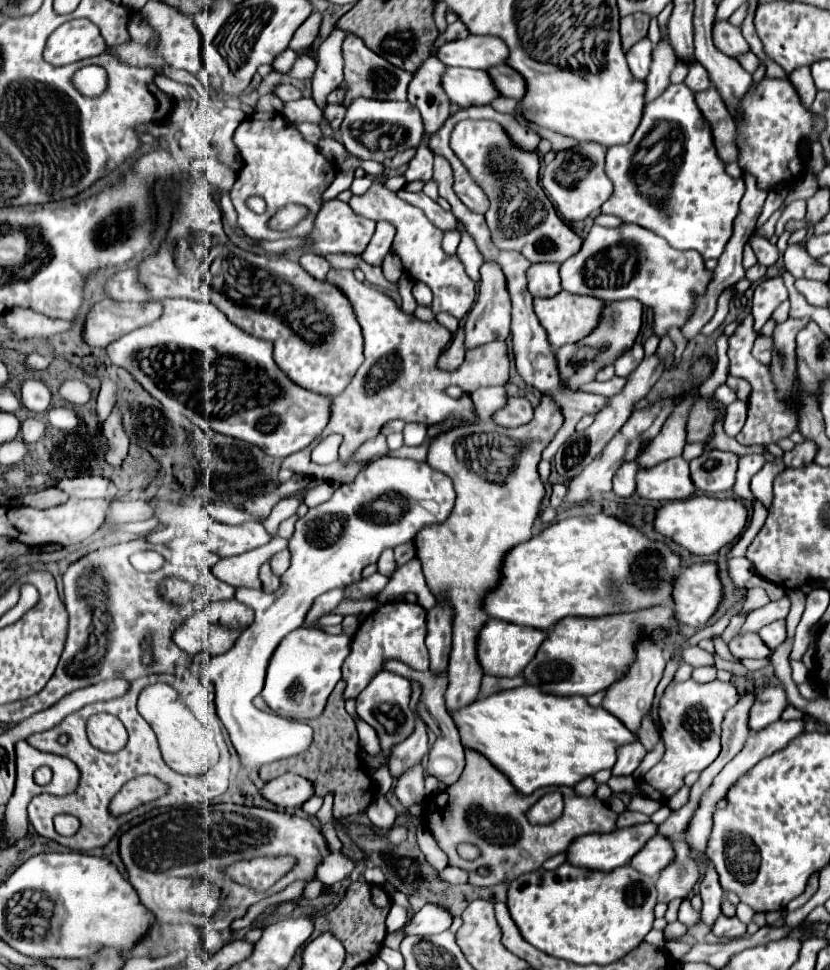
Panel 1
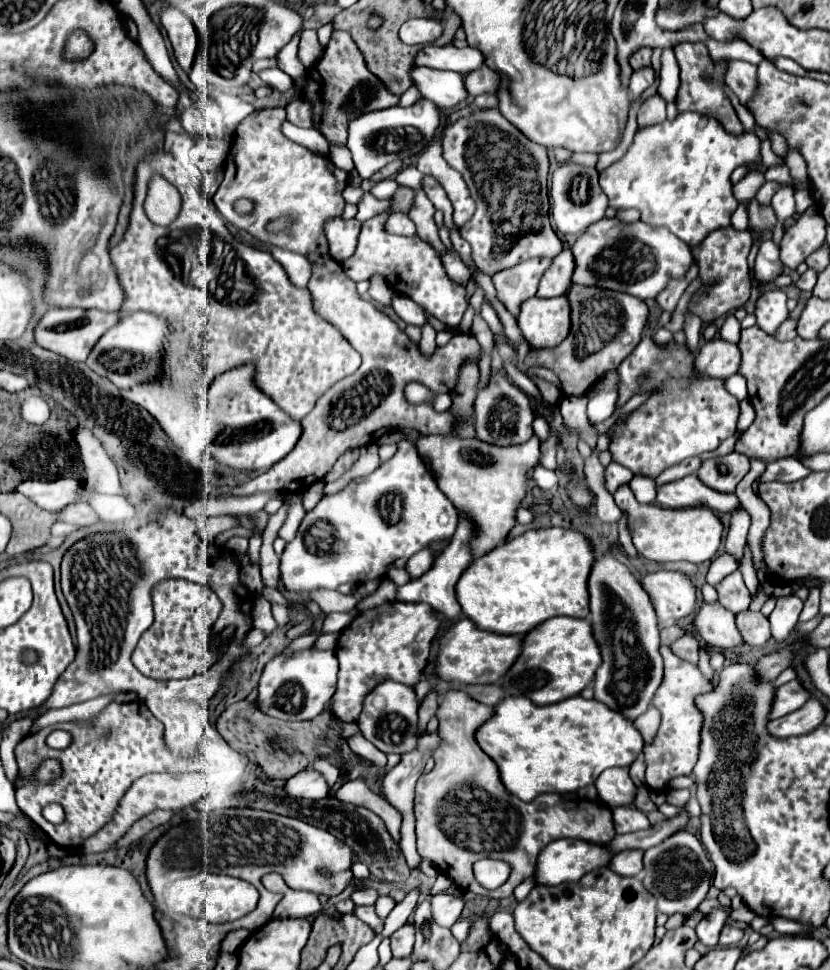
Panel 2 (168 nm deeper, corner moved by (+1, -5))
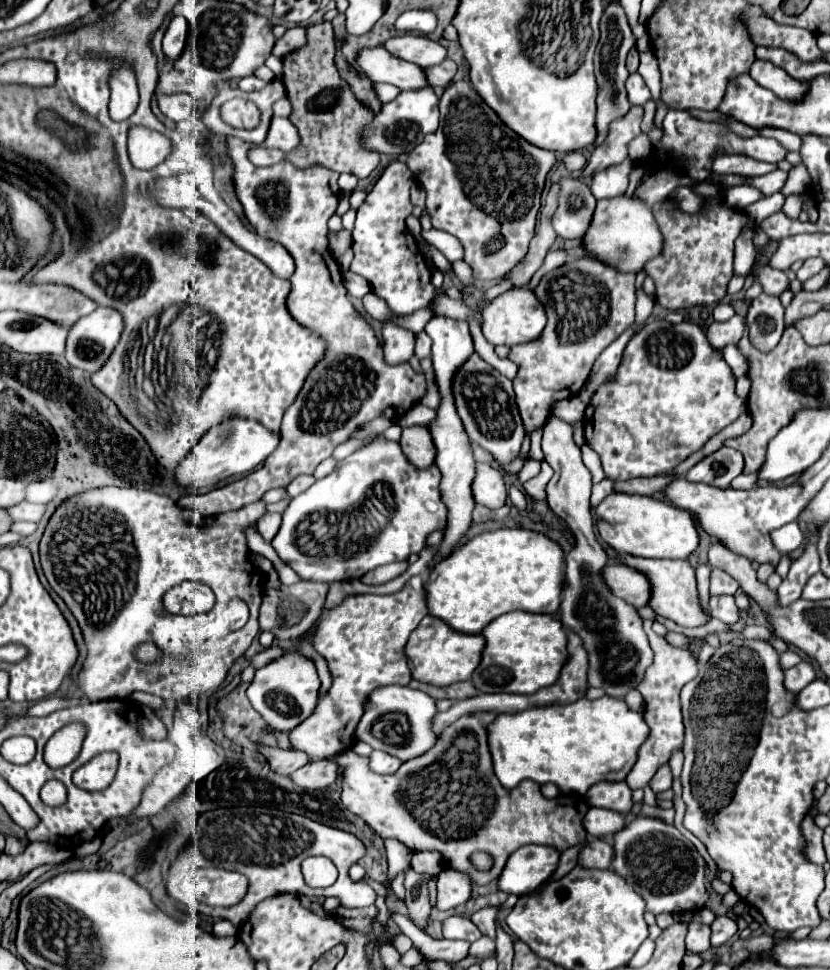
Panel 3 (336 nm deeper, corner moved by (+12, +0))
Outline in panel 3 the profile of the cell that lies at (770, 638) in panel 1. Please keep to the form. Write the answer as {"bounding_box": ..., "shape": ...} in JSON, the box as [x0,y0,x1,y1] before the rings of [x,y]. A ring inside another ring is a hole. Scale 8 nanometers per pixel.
{"bounding_box":[709,595,739,625],"shape":[[[713,595],[709,599],[709,613],[711,617],[717,617],[727,625],[739,621],[739,609],[731,595]]]}

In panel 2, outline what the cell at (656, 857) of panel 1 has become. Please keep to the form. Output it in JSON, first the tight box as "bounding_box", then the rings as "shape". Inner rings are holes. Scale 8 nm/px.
{"bounding_box":[610,850,644,876],"shape":[[[626,850],[618,852],[610,862],[610,870],[618,872],[620,876],[636,876],[644,870],[644,850]]]}

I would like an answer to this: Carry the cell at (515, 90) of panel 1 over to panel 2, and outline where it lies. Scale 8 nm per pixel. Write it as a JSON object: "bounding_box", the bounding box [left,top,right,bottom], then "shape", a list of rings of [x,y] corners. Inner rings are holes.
{"bounding_box":[466,66,502,98],"shape":[[[482,66],[466,76],[466,88],[472,98],[480,96],[480,94],[498,94],[500,82],[502,82],[500,76],[494,70],[490,70],[488,66]]]}

